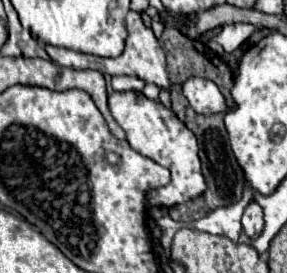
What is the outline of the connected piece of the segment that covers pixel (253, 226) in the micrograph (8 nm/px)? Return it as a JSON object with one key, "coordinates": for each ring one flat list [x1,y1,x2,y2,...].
{"coordinates":[[250,204,246,210,244,210,244,216,242,216,242,230,248,238,256,240,260,234,262,234,262,228,264,228,264,220,262,220,262,208,258,204]]}

